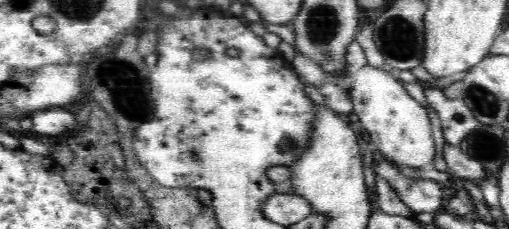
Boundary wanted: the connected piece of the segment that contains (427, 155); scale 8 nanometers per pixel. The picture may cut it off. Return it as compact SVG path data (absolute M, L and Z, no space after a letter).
M364 65L353 73L351 101L357 127L377 146L377 156L397 168L406 166L417 170L434 164L435 140L425 107L414 100L404 89L401 80L384 68Z

